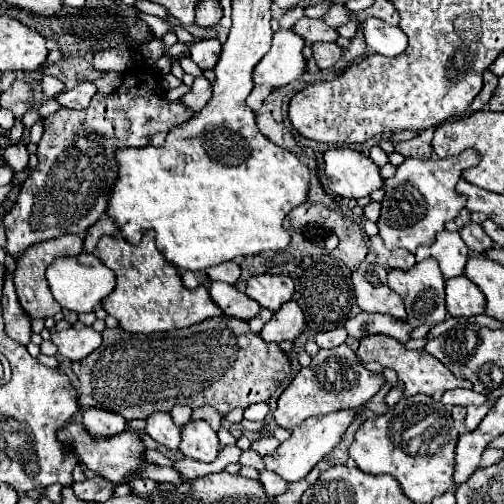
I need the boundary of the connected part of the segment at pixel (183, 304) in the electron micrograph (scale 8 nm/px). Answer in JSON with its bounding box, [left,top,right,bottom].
[98,233,222,333]

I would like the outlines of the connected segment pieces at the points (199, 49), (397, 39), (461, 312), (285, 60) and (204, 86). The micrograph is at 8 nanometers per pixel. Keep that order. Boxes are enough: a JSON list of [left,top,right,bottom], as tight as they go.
[[188,39,220,69],[362,19,408,57],[446,277,486,317],[254,29,306,85],[182,83,212,111]]

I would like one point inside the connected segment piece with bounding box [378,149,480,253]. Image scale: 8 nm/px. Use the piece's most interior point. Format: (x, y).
(421, 197)

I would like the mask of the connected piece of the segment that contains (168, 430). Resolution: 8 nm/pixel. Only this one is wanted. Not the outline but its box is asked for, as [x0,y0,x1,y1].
[146,411,180,451]

